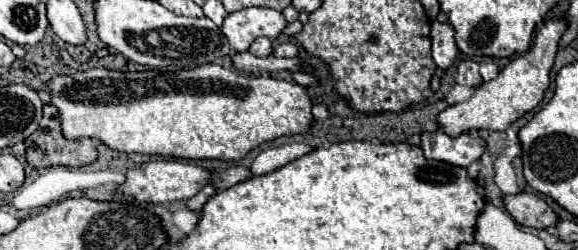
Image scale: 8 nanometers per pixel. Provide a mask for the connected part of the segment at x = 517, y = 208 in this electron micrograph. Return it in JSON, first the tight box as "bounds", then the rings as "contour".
{"bounds":[505,192,559,228],"contour":[[[521,192],[515,196],[505,196],[505,208],[521,226],[553,228],[559,222],[559,216],[553,212],[553,208],[537,194]]]}

